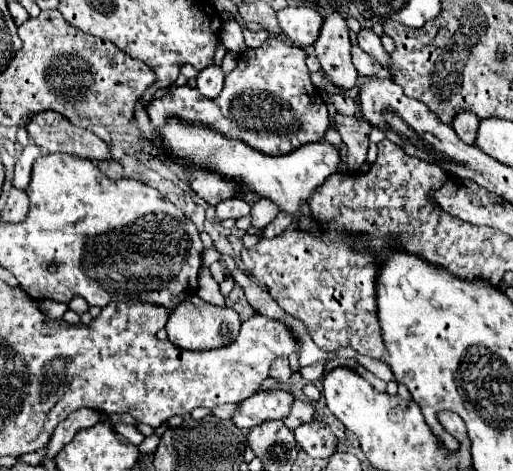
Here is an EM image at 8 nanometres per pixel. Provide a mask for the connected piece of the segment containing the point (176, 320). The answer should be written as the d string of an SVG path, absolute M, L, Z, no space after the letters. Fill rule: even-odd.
M190 295L186 301L182 301L168 317L166 323L166 333L168 339L178 345L180 349L186 351L210 351L210 349L220 349L222 345L230 345L238 337L240 329L240 317L236 311L228 307L214 307L206 301L202 301L198 295Z

